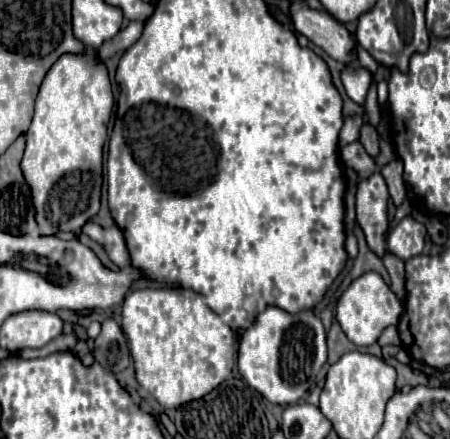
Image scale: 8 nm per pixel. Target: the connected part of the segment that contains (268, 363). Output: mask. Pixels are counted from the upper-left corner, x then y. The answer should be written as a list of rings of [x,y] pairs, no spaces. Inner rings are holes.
[[[268,306],[242,334],[238,346],[238,370],[244,382],[272,404],[282,406],[298,402],[310,390],[324,362],[326,330],[314,310],[290,314],[278,306]]]

